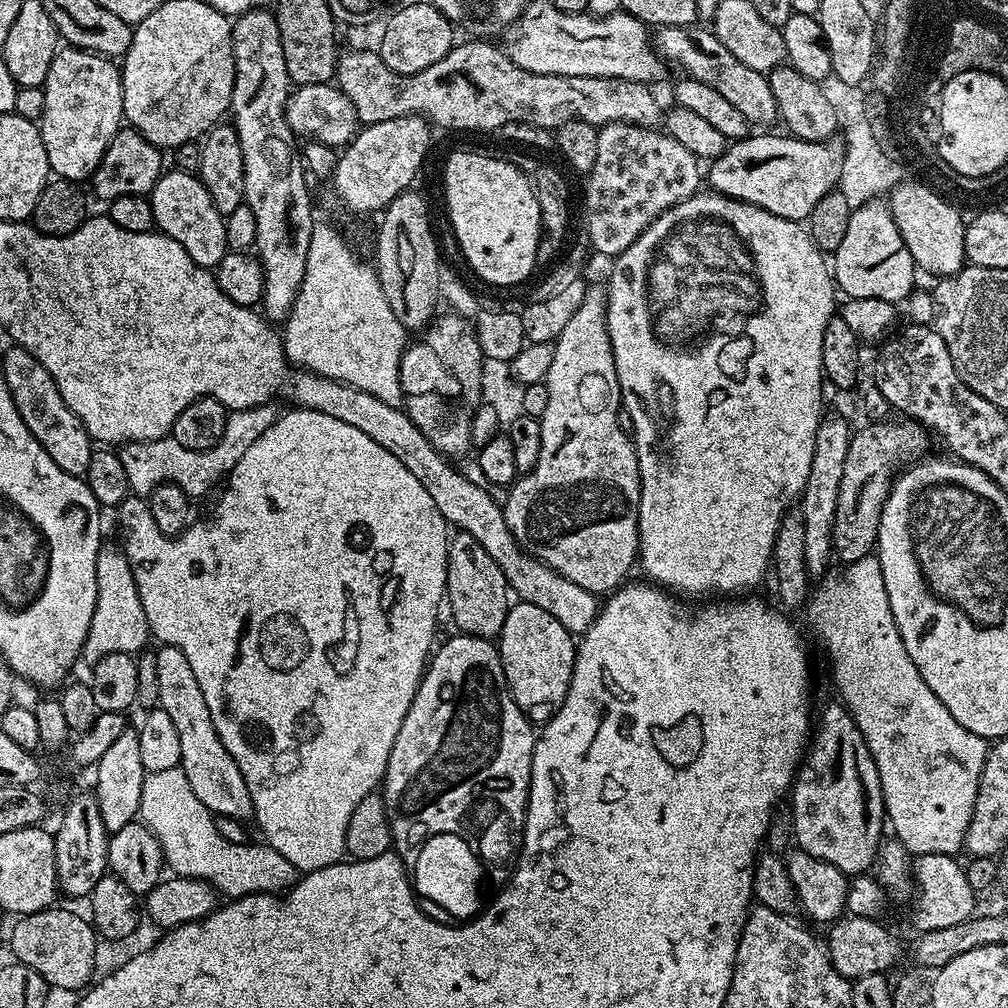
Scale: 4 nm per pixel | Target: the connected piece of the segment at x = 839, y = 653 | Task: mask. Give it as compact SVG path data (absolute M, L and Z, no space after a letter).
M875 555L866 558L858 558L858 562L847 565L843 569L841 576L832 576L828 574L819 581L820 584L811 589L810 599L806 604L806 613L808 620L812 623L814 631L820 635L820 640L824 643L824 648L828 651L828 660L832 663L832 680L836 683L836 688L841 692L843 703L851 712L858 730L862 730L862 738L866 738L866 746L878 766L878 778L882 786L884 795L884 811L886 813L887 823L890 825L890 832L893 837L905 848L913 857L925 856L926 854L946 854L947 856L956 856L963 849L966 830L970 826L970 818L974 814L974 802L978 794L978 782L982 778L983 764L987 760L989 752L989 741L983 736L967 732L960 723L946 710L944 703L926 686L926 678L918 674L918 666L910 662L910 654L906 654L906 646L902 642L902 634L894 622L894 614L890 610L890 602L886 598L886 582L882 582L882 570L880 563L876 561Z

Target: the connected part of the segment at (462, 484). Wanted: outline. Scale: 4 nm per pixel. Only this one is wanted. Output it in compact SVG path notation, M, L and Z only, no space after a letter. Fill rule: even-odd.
M296 370L293 373L292 385L288 388L288 396L293 400L293 405L330 414L330 418L338 418L338 422L346 422L354 426L354 430L362 430L366 438L374 438L374 442L378 442L382 450L390 450L390 454L394 454L394 458L398 458L398 462L402 462L402 466L406 466L406 470L410 470L410 474L414 474L414 478L422 482L426 494L434 498L434 506L438 506L445 522L453 529L466 532L477 539L486 549L486 554L490 554L490 558L498 562L509 589L515 595L517 592L520 595L517 597L523 603L546 610L546 614L558 618L558 622L562 622L568 632L587 632L598 611L597 593L582 590L578 582L570 582L550 565L529 556L520 547L514 534L510 534L502 505L490 498L487 488L474 486L474 482L467 480L449 457L434 450L434 446L426 442L426 434L422 434L418 426L414 426L403 407L395 408L382 402L382 398L374 398L374 394L366 394L366 390L358 390L337 380L327 380L325 376L315 376L313 372Z

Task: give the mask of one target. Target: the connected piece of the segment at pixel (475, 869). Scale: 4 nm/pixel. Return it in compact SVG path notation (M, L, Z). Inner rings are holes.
M432 835L426 843L419 845L412 866L413 891L423 901L426 899L442 908L454 920L473 919L481 911L484 904L482 884L486 870L460 835Z

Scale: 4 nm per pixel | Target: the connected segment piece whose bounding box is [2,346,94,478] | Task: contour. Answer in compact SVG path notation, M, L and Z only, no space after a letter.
M8 346L4 352L2 375L6 378L10 398L14 398L14 406L18 406L18 414L22 414L22 422L26 422L26 430L34 434L42 450L46 450L56 465L66 470L66 474L83 478L90 466L94 441L74 410L66 406L54 378L50 378L50 370L46 370L46 366L42 366L42 362L24 348Z

